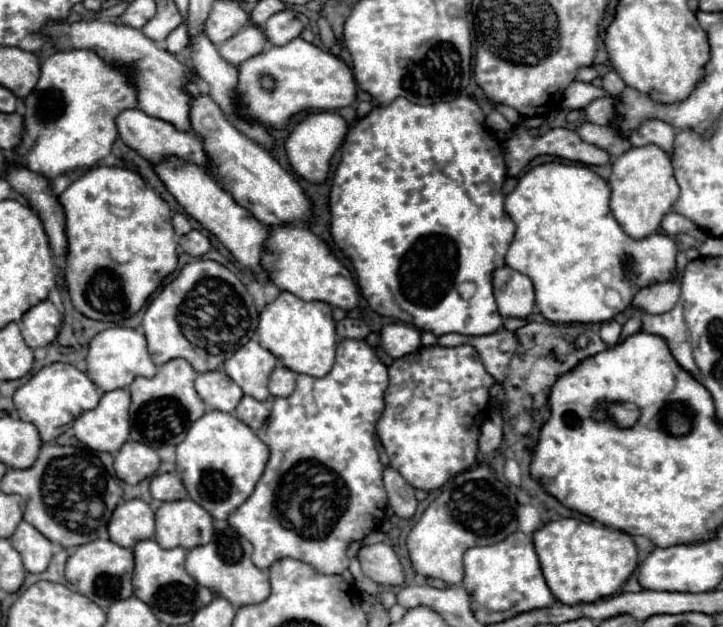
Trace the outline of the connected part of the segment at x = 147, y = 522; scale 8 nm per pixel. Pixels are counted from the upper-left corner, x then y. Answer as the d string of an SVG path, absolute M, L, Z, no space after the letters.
M127 500L117 504L107 530L109 538L115 544L123 548L133 548L139 540L153 538L155 514L143 500Z

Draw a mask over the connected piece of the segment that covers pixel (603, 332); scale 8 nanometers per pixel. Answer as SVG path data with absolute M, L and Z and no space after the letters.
M615 320L603 322L603 324L601 324L601 328L599 328L599 336L601 336L601 340L603 340L607 346L617 344L619 334L621 334L621 324L619 324L619 322L615 322Z

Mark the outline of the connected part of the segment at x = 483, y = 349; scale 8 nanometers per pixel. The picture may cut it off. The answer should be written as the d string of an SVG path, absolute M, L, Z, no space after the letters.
M503 328L503 330L497 330L487 336L465 336L451 333L438 338L438 344L443 347L453 347L465 343L471 344L479 352L485 370L497 382L505 380L509 360L517 348L517 338L513 332L507 332Z

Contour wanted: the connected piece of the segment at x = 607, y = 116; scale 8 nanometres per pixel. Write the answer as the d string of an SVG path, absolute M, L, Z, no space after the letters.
M609 96L597 98L585 108L585 116L593 124L609 124L613 120L613 116L615 116L615 104L613 104L613 100Z

